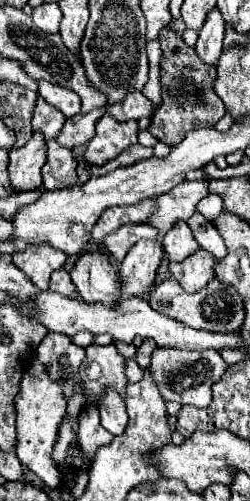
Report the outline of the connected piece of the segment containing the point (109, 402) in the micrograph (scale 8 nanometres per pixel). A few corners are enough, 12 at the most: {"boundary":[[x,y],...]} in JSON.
{"boundary":[[106,387],[100,409],[102,427],[120,435],[128,423],[124,399]]}

